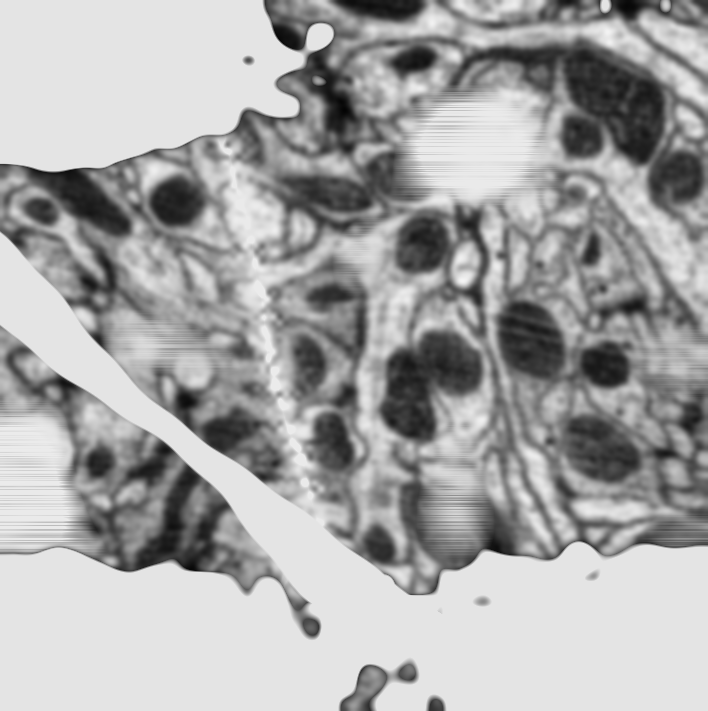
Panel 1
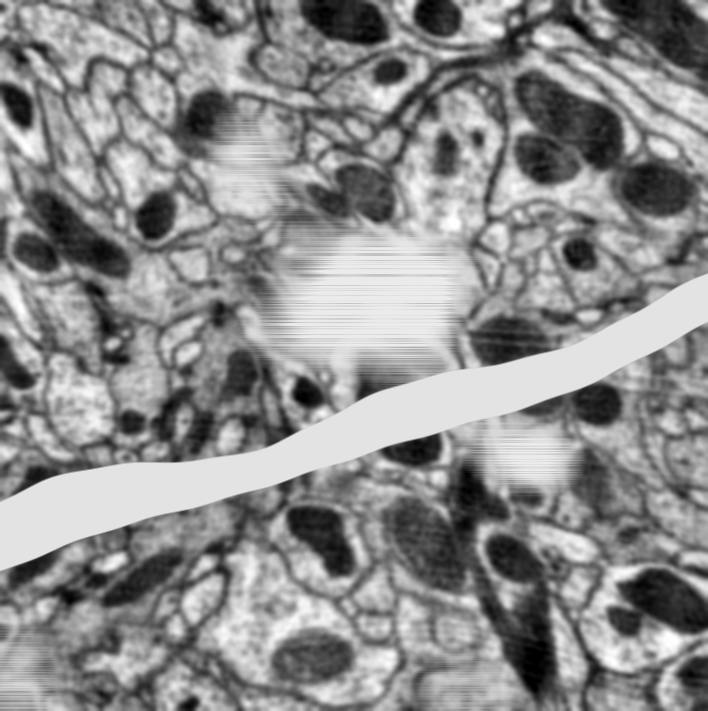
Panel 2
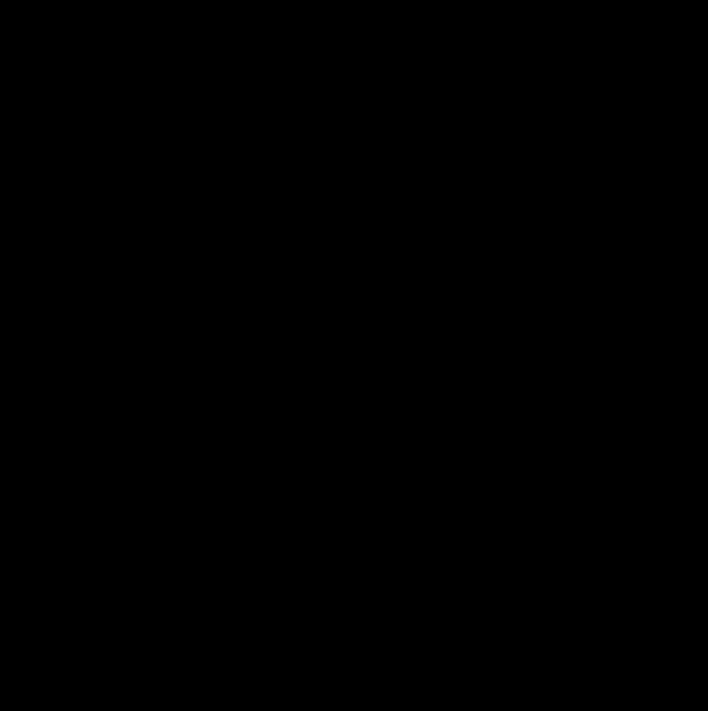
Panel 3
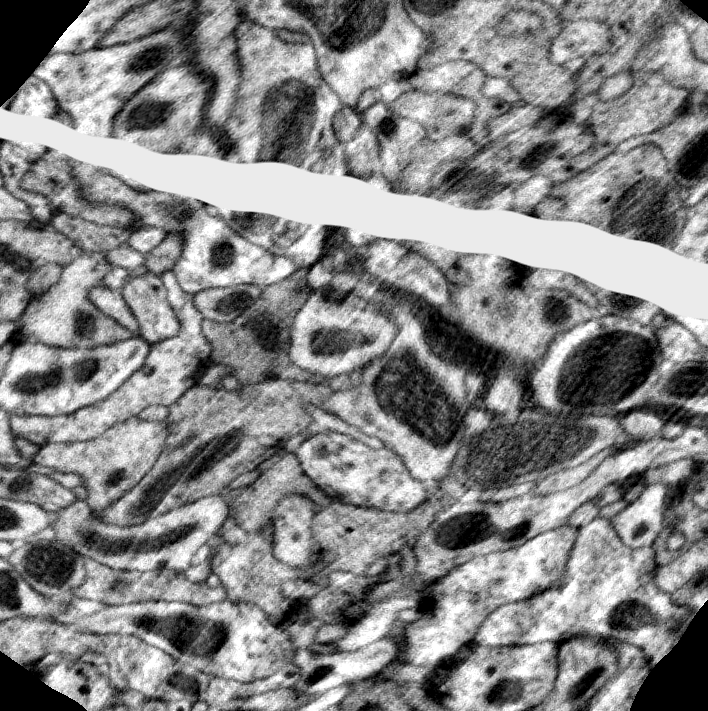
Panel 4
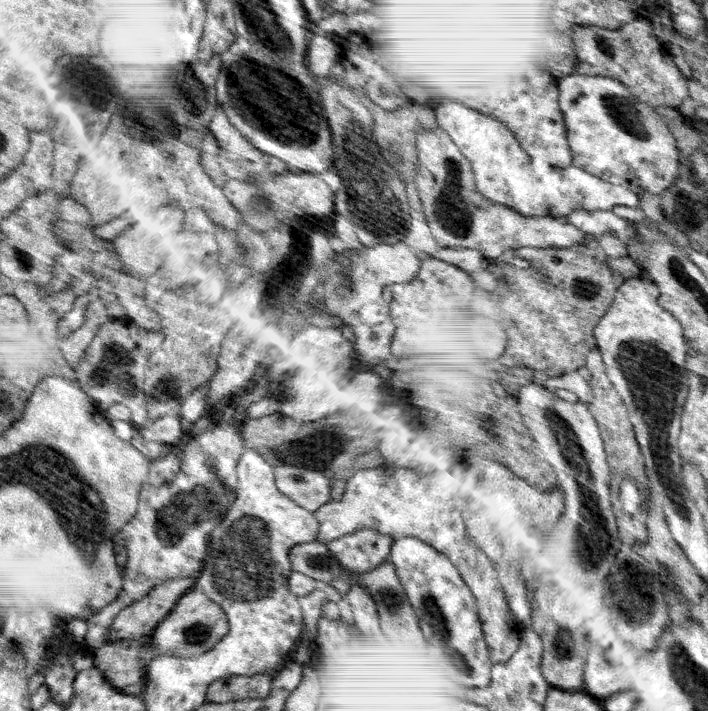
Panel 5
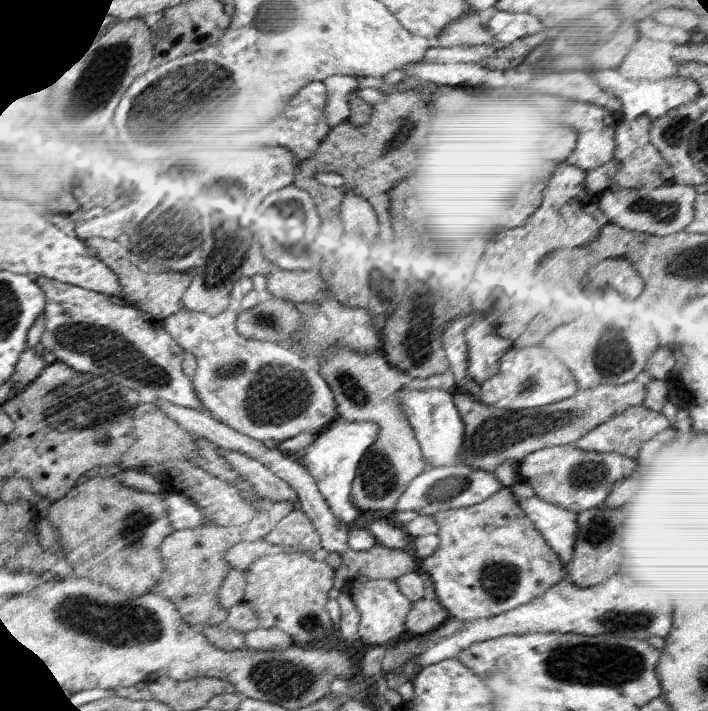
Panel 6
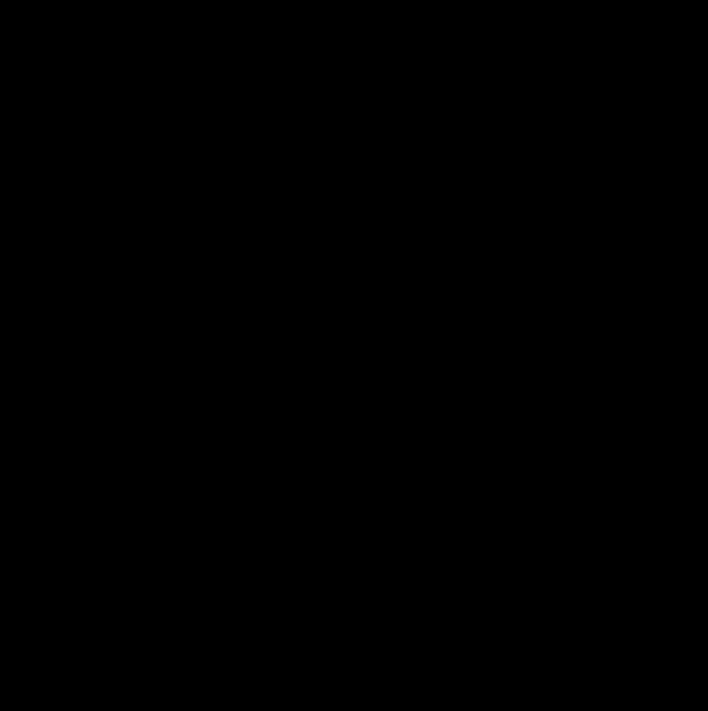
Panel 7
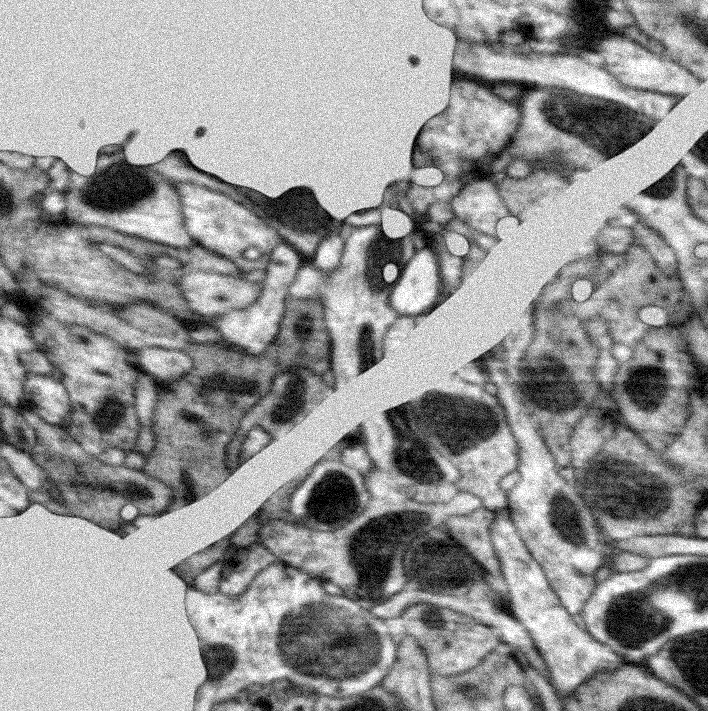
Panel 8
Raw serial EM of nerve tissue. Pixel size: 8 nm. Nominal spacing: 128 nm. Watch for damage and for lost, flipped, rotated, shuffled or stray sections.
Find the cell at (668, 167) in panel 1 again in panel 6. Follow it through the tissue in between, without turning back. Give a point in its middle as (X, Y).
(186, 696)

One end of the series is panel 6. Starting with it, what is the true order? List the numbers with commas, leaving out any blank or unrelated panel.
6, 8, 1, 2, 4, 5

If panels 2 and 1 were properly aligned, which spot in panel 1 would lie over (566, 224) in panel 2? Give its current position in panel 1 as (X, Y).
(588, 209)

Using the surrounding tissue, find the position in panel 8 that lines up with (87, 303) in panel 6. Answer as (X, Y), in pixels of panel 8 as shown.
(555, 568)

